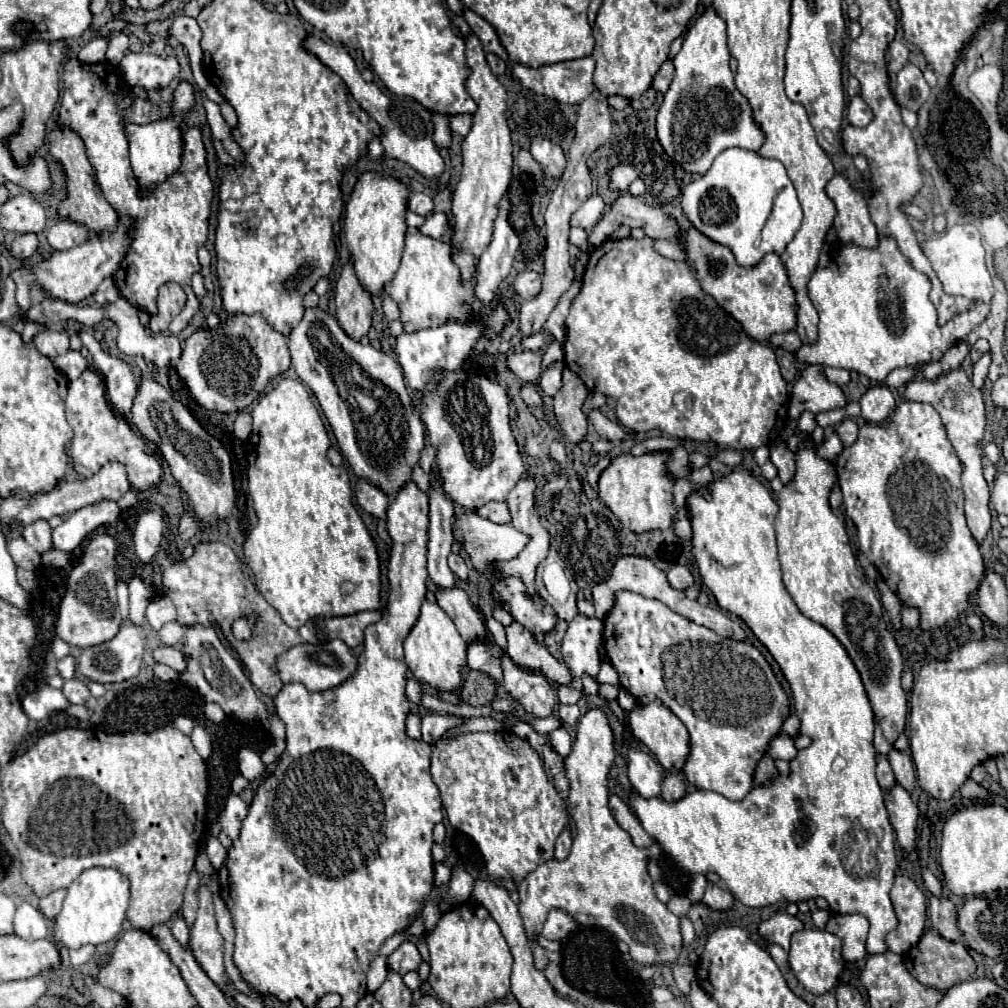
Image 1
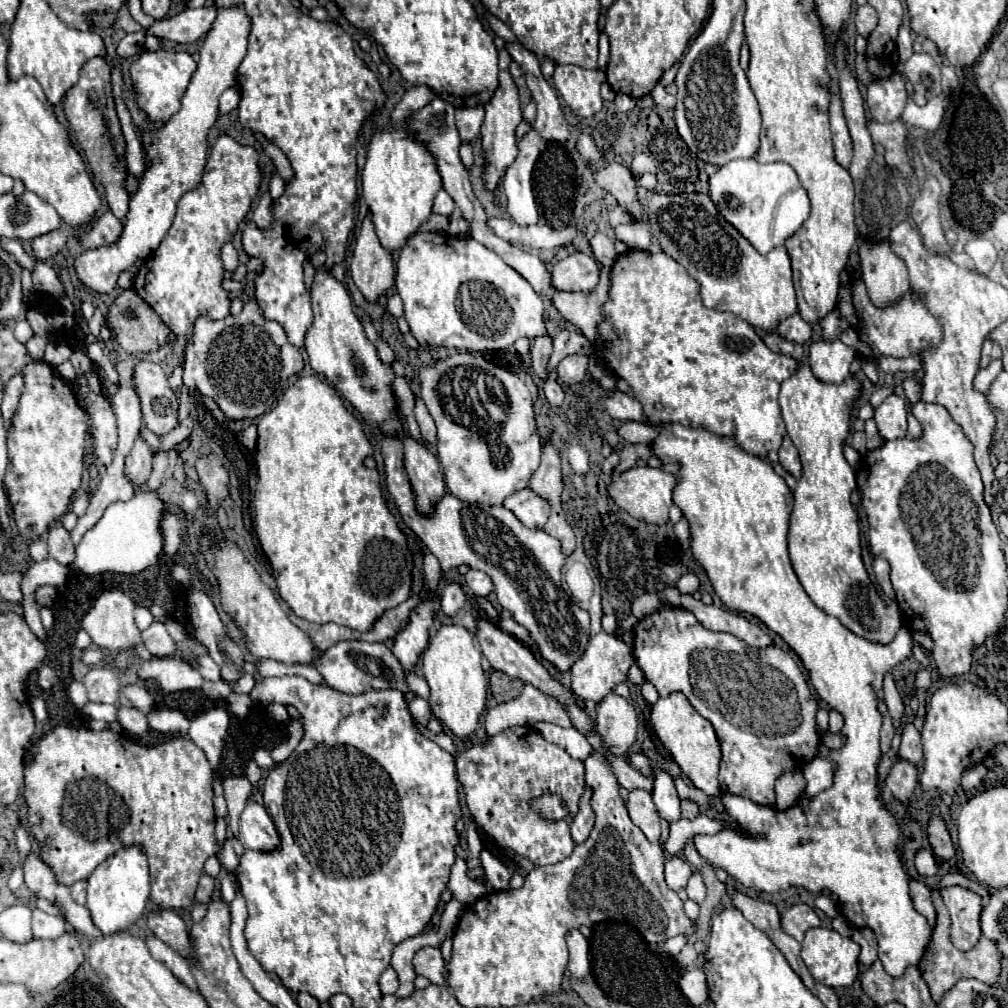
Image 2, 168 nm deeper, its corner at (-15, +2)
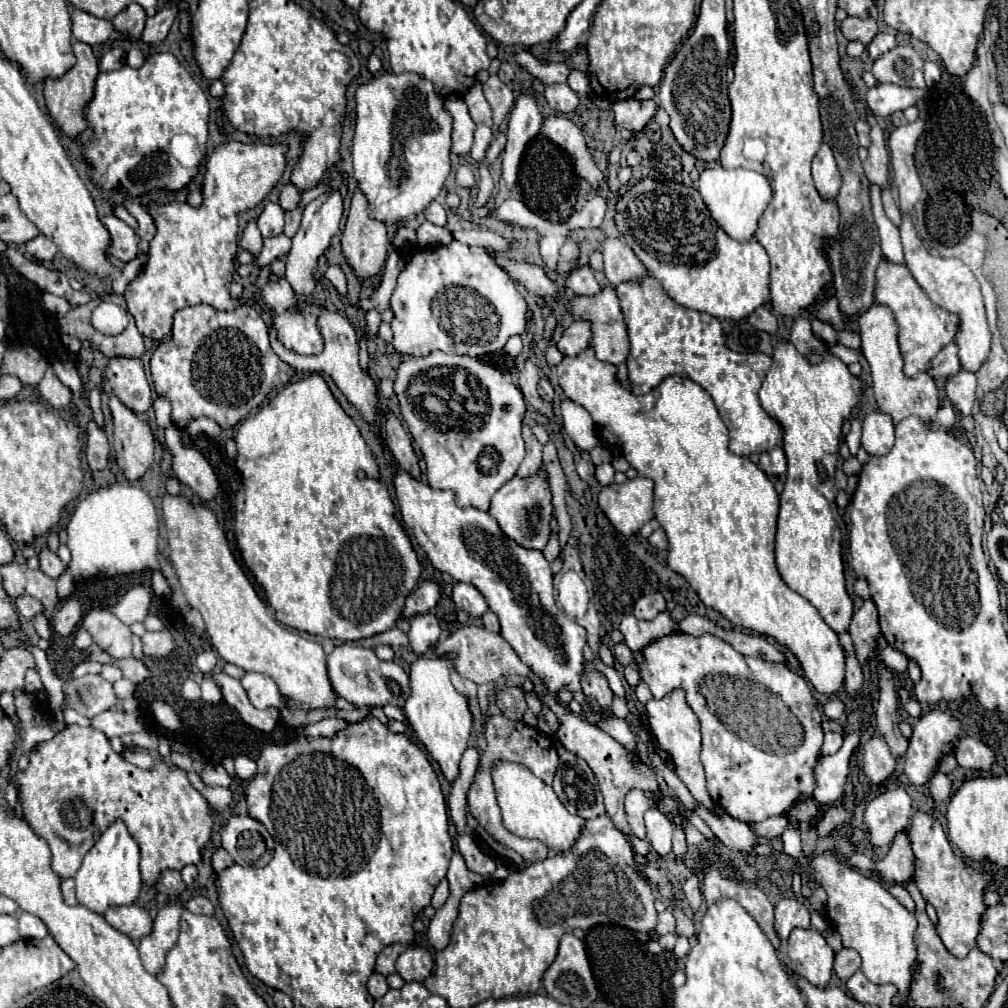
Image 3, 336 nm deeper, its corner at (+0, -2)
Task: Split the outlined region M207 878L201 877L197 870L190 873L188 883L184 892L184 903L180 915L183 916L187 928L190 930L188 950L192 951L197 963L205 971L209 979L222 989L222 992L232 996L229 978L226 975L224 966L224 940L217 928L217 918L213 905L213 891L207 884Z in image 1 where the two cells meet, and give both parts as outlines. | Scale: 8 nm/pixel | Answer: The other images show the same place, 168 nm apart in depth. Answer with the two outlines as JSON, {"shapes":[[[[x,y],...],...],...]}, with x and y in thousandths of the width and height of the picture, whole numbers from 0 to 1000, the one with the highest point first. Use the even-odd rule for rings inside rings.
{"shapes":[[[[195,863],[190,864],[183,885],[183,896],[179,908],[182,909],[188,923],[193,915],[196,904],[196,881],[199,872],[200,870]]],[[[205,871],[199,872],[196,881],[196,904],[188,923],[187,942],[190,943],[207,971],[220,981],[220,984],[230,988],[222,958],[222,933],[215,921],[211,884],[205,876]]]]}

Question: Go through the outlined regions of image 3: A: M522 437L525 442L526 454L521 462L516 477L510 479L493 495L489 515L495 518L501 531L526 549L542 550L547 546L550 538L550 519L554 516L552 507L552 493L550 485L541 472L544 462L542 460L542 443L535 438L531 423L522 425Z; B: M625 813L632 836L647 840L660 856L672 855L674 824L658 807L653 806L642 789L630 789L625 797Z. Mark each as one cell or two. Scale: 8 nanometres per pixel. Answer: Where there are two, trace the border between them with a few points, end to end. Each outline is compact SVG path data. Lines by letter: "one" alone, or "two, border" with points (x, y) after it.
A: two, border (540, 471), (524, 479), (516, 476)
B: two, border (652, 806), (643, 813), (646, 839)

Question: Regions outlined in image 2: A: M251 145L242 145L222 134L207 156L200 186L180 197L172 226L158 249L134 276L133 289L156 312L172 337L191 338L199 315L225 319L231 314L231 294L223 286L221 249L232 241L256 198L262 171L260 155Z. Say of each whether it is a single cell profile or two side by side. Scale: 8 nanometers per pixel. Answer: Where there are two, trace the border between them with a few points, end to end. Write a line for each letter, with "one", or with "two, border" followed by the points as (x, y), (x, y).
A: one

